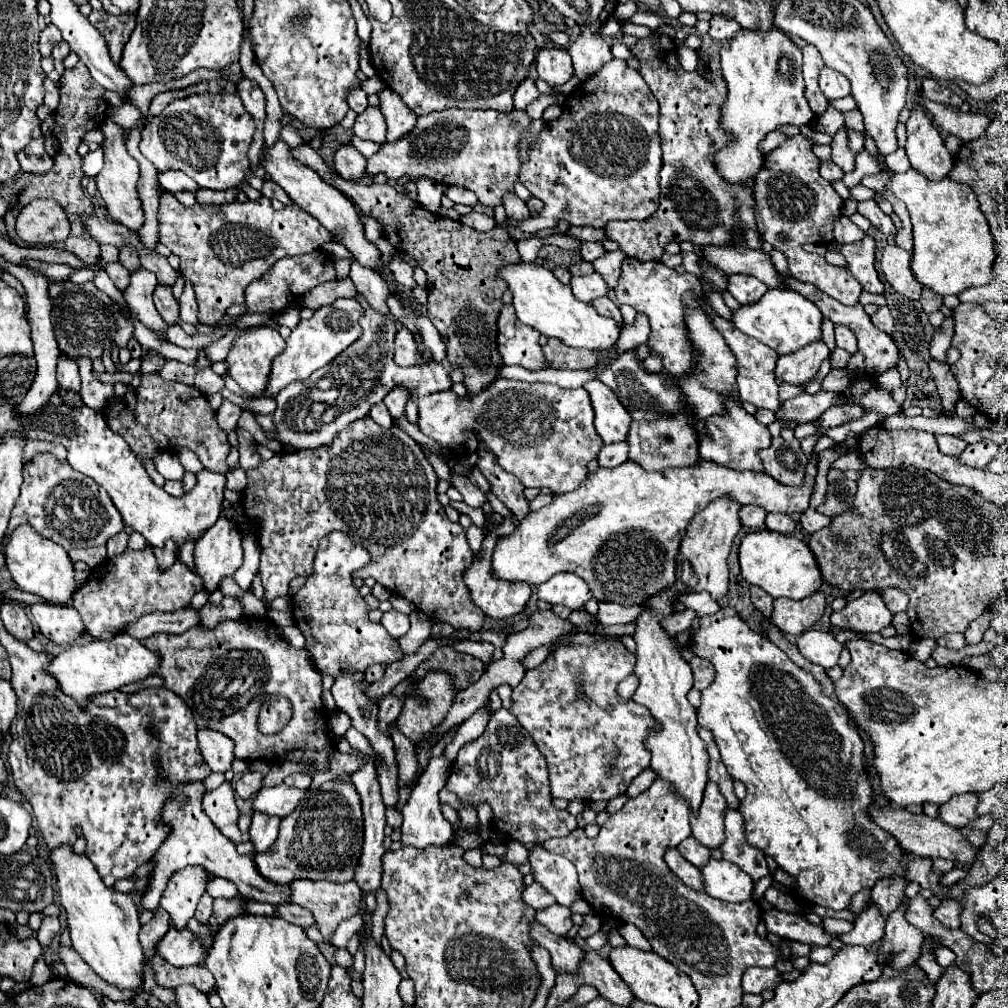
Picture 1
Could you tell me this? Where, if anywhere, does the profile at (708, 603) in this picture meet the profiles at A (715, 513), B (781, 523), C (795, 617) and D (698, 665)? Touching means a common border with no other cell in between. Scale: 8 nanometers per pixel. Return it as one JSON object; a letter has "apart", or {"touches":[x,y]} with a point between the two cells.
{"A":{"touches":[705,591]},"B":"apart","C":"apart","D":"apart"}

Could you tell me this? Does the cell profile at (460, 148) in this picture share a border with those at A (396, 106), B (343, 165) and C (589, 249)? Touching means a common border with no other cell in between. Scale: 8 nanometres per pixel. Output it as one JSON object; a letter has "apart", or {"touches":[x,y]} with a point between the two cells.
{"A":{"touches":[405,135]},"B":{"touches":[364,169]},"C":"apart"}

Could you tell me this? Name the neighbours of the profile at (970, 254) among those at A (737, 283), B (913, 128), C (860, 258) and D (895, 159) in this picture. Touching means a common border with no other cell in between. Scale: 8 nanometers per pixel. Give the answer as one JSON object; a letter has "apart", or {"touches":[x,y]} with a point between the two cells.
{"A":"apart","B":{"touches":[926,177]},"C":"apart","D":{"touches":[902,172]}}

